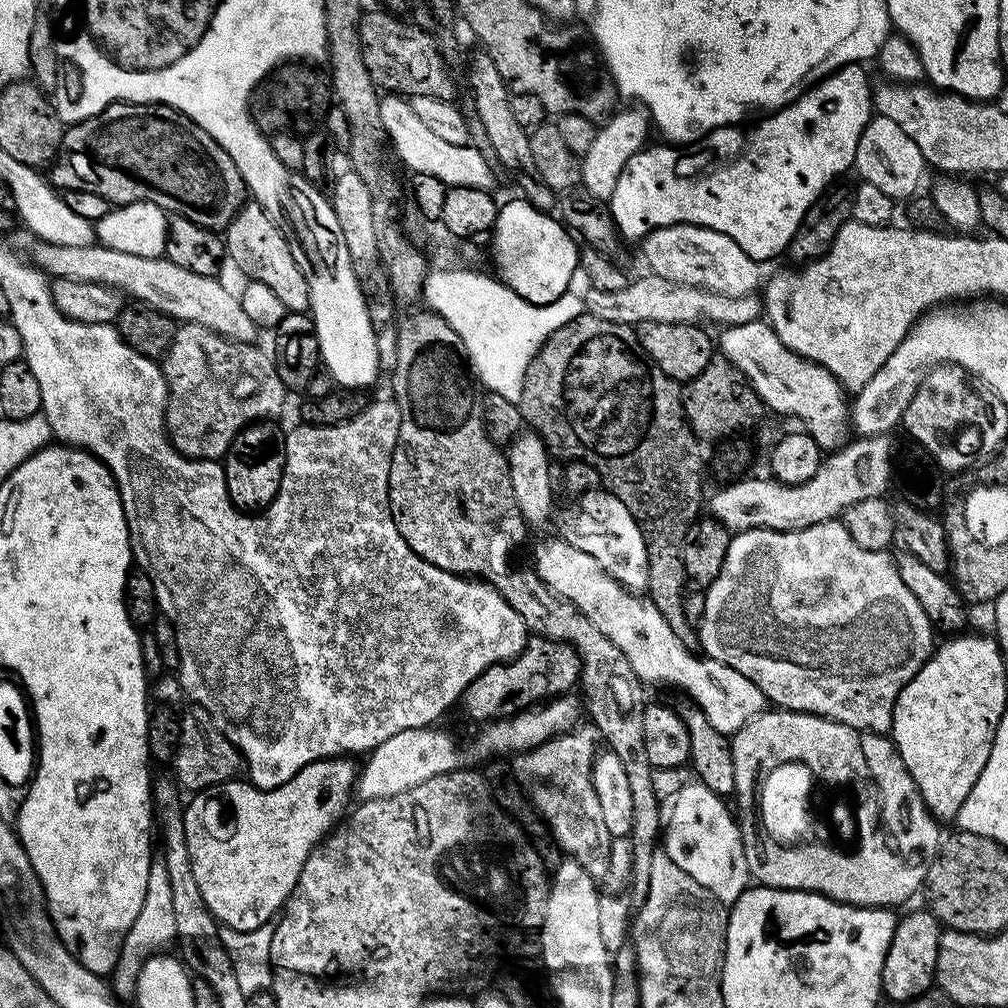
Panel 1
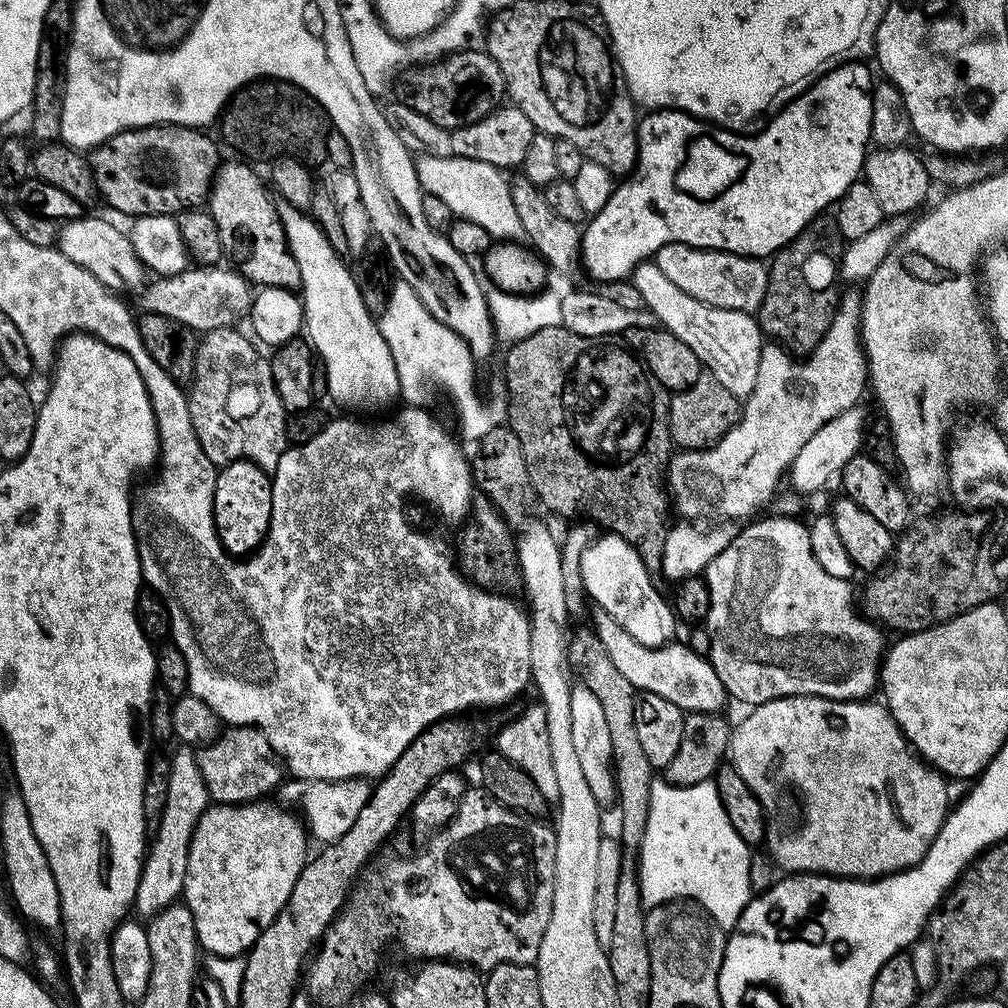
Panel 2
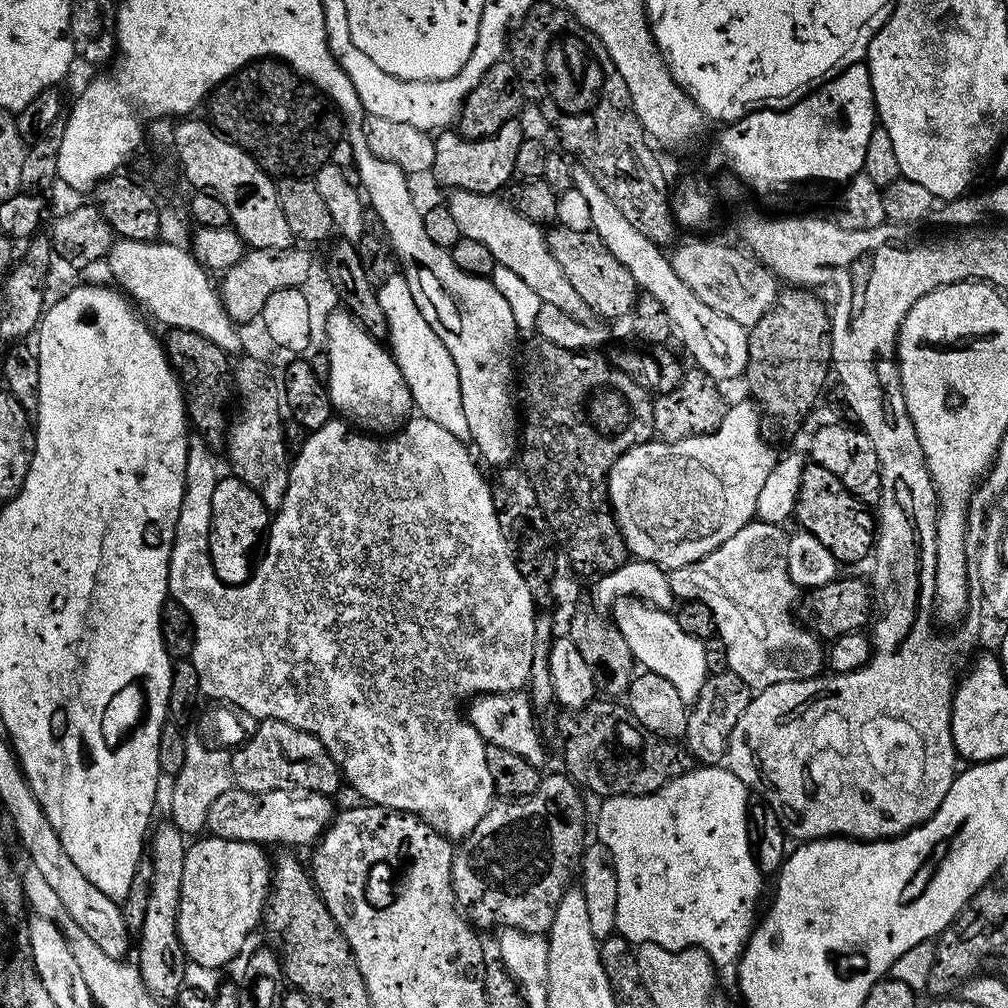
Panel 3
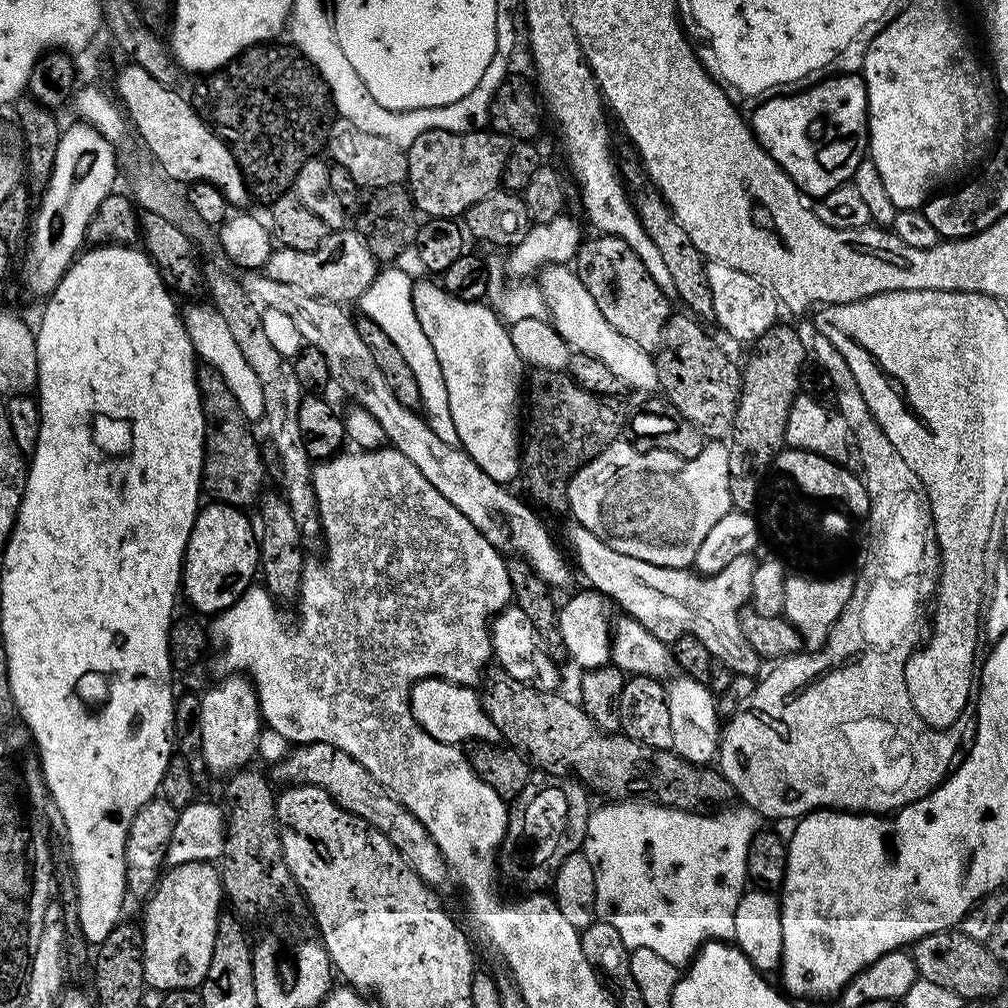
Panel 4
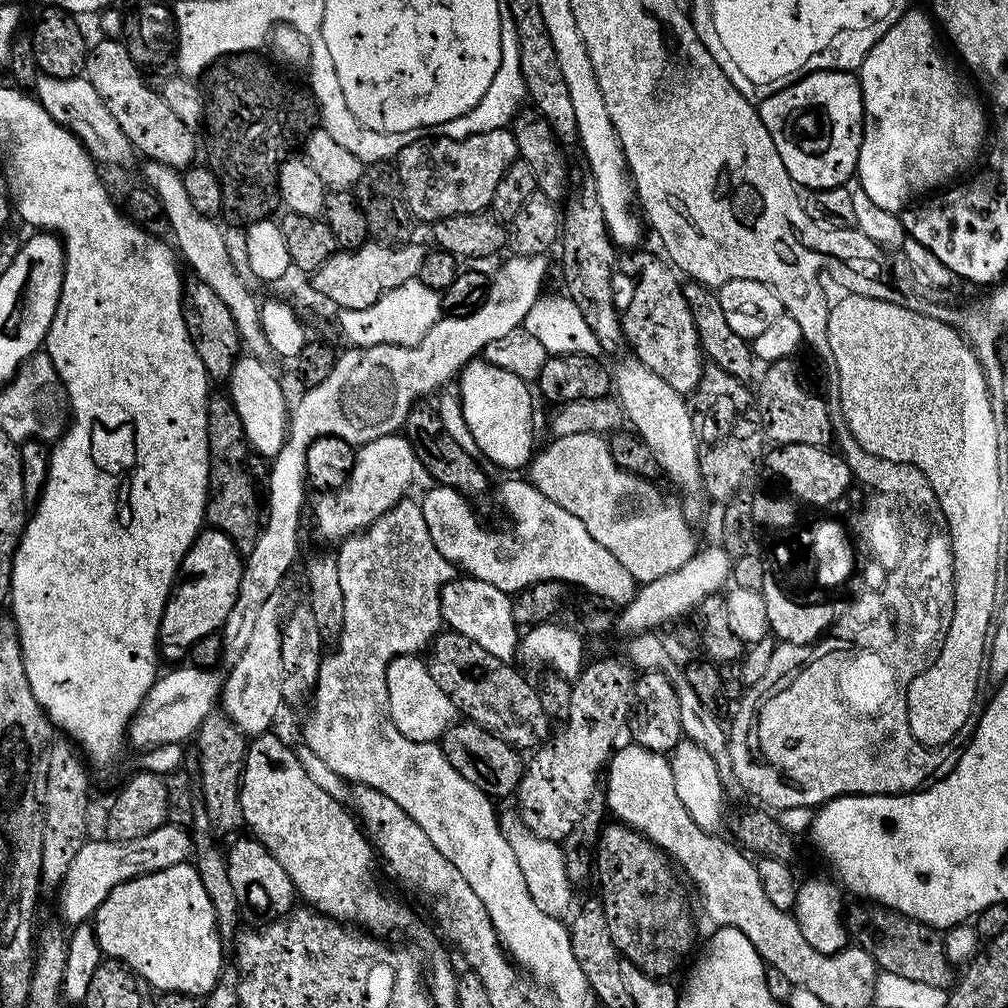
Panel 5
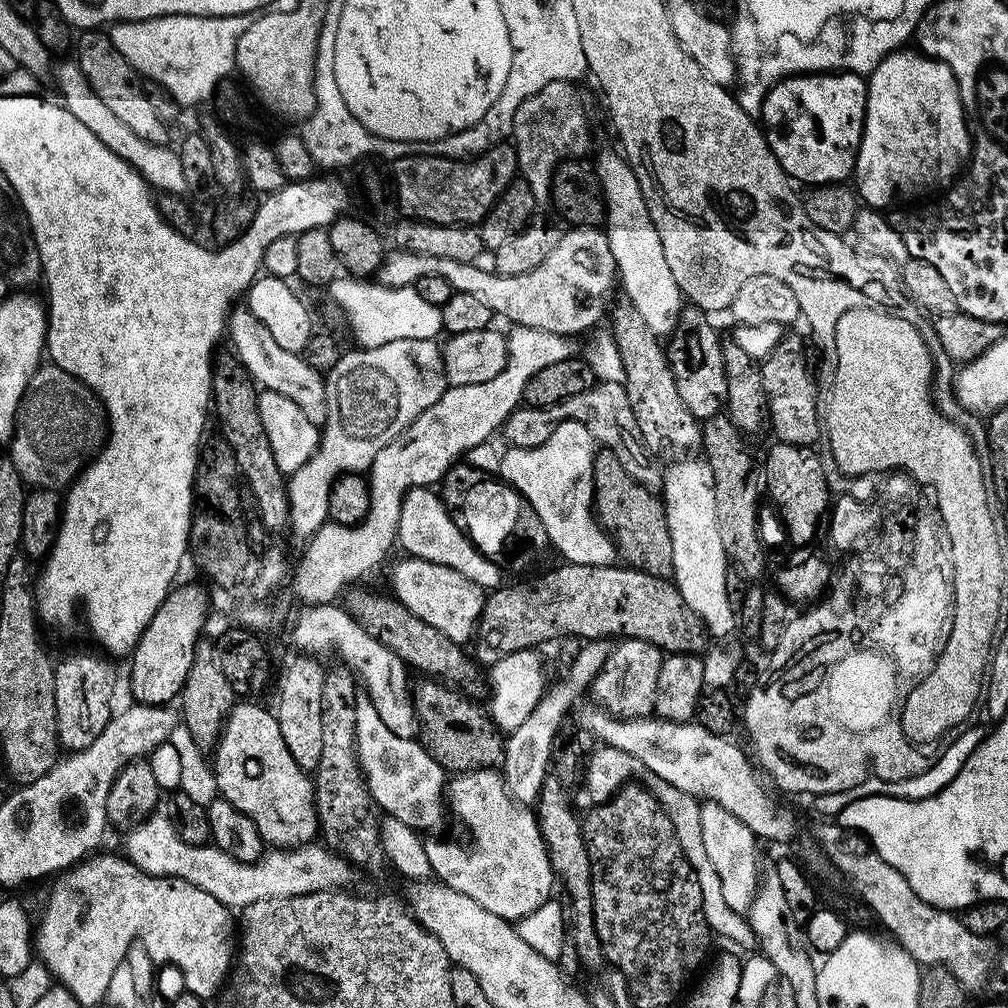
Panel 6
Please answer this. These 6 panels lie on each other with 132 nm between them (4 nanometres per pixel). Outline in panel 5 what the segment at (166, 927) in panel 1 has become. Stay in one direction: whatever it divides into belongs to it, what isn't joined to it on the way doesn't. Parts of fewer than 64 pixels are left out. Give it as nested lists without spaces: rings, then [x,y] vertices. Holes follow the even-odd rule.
[[[279,599],[268,600],[259,611],[255,620],[255,627],[247,641],[246,650],[232,668],[227,669],[227,676],[222,681],[222,691],[219,703],[222,705],[223,715],[233,720],[245,737],[255,738],[263,736],[269,731],[272,719],[279,714],[284,704],[282,694],[282,657],[280,630],[282,610],[280,612]]]

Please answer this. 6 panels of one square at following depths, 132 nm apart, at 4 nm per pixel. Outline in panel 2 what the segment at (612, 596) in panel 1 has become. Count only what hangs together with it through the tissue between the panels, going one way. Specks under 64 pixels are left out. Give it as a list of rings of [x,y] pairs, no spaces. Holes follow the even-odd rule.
[[[597,607],[596,636],[606,646],[606,654],[610,654],[614,666],[630,682],[637,693],[649,692],[658,694],[658,698],[666,698],[666,702],[674,702],[685,714],[691,712],[719,713],[726,701],[726,689],[718,678],[711,661],[696,652],[687,643],[671,642],[660,648],[651,648],[635,641],[606,610]]]

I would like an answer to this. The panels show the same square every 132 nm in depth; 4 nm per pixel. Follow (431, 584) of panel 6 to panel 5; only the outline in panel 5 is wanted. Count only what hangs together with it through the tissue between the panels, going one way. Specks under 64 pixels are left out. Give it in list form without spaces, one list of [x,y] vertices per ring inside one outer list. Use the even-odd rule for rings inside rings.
[[[462,576],[448,581],[440,592],[440,611],[445,625],[461,633],[496,658],[513,663],[519,653],[520,628],[513,617],[511,595],[492,586],[486,578]]]

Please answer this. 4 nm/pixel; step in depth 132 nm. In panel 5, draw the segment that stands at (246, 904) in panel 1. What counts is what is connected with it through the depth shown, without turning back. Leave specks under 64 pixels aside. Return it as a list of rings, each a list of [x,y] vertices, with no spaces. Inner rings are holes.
[[[192,862],[170,866],[170,870],[158,870],[154,874],[122,882],[122,886],[114,886],[102,906],[98,906],[94,917],[94,931],[105,957],[123,964],[143,983],[145,980],[150,987],[157,988],[157,993],[160,994],[181,992],[184,996],[204,998],[215,986],[226,964],[222,941],[216,930],[214,907],[202,886],[199,870]]]

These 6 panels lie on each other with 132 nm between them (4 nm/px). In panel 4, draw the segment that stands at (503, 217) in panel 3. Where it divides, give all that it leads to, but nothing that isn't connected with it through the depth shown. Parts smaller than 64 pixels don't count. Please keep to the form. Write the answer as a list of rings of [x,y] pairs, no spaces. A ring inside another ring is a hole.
[[[550,264],[539,273],[539,291],[543,293],[543,302],[550,323],[556,328],[558,334],[569,345],[573,353],[581,352],[590,358],[598,358],[609,368],[618,374],[621,385],[637,388],[640,392],[648,392],[658,385],[656,362],[653,353],[642,350],[638,342],[630,342],[606,318],[602,318],[602,310],[590,298],[590,290],[582,286],[578,274],[568,264]]]

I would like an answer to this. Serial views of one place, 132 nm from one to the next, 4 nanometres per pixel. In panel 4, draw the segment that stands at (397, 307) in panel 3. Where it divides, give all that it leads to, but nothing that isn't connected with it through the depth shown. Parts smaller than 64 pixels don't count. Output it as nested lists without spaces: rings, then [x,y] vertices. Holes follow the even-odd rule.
[[[384,266],[377,271],[374,282],[370,282],[367,290],[360,295],[358,307],[362,310],[360,311],[362,316],[380,326],[383,333],[398,346],[402,357],[406,358],[406,363],[410,366],[421,392],[420,408],[434,434],[438,434],[438,438],[442,438],[446,446],[460,448],[457,427],[454,426],[453,415],[450,414],[450,399],[446,382],[443,381],[442,367],[439,366],[434,348],[426,338],[425,331],[418,322],[418,314],[415,313],[412,301],[413,277],[408,277],[402,269],[396,267],[400,266]]]

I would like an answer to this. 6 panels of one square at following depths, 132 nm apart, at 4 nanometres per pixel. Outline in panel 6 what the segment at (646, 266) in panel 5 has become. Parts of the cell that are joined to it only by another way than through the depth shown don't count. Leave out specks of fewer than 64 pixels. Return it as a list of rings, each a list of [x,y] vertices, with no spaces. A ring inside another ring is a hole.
[[[688,306],[680,313],[675,332],[666,344],[668,365],[682,397],[682,406],[690,410],[695,420],[706,421],[725,411],[728,403],[726,394],[726,366],[722,366],[724,344],[711,324],[709,313],[695,306]]]

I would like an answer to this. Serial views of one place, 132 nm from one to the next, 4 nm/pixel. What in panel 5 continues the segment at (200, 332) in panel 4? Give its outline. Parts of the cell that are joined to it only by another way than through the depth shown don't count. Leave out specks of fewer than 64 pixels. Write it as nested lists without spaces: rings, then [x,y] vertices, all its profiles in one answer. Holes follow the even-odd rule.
[[[241,355],[228,375],[226,395],[231,398],[234,410],[238,410],[238,418],[242,418],[242,430],[248,439],[249,449],[255,455],[257,452],[260,456],[273,458],[288,439],[290,400],[288,402],[284,397],[283,386],[264,362],[258,356]]]

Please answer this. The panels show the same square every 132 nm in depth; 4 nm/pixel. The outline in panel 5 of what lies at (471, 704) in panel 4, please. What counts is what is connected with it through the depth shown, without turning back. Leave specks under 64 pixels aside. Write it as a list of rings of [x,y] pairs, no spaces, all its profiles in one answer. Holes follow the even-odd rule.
[[[415,655],[399,656],[391,660],[386,670],[386,686],[394,726],[398,726],[400,733],[414,742],[431,744],[439,741],[457,719],[458,713],[454,702],[450,702],[446,694],[442,694],[442,686],[434,682],[432,669],[420,659],[419,655]]]

